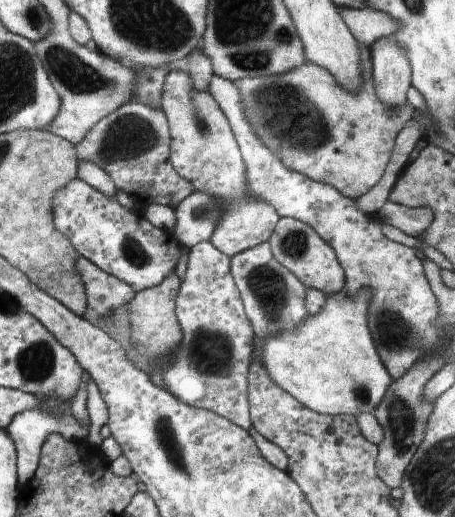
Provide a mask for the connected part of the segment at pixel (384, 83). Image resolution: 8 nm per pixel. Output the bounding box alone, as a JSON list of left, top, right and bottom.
[370,38,411,108]

